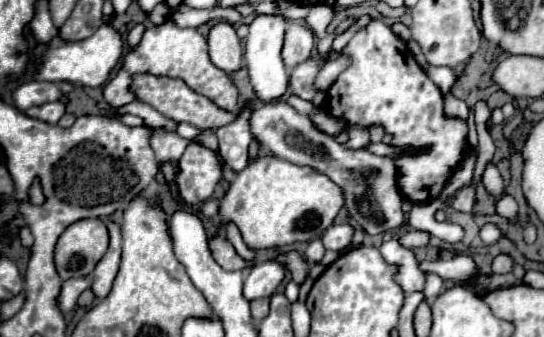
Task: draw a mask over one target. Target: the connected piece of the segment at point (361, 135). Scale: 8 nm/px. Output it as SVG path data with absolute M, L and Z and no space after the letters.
M350 129L350 139L344 143L348 149L362 149L370 143L368 129Z

